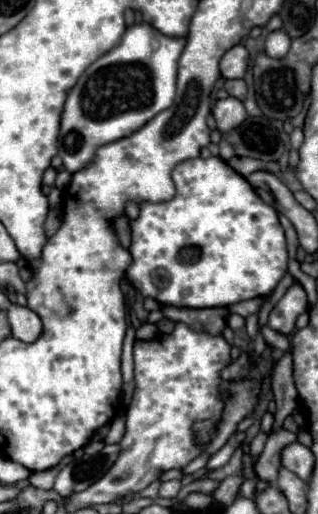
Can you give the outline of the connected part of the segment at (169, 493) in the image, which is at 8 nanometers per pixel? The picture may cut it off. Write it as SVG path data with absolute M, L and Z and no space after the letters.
M173 479L173 481L161 483L159 495L161 495L161 497L175 497L179 491L181 491L181 481L179 481L179 479Z

